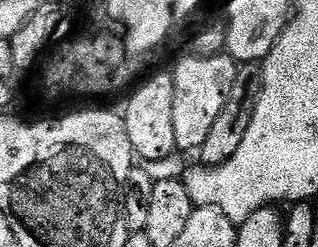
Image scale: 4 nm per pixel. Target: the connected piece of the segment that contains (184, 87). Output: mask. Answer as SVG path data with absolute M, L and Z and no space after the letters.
M187 54L173 67L173 134L177 138L176 149L180 153L198 153L199 147L209 138L209 129L213 127L225 102L239 77L240 65L232 56L196 56Z

